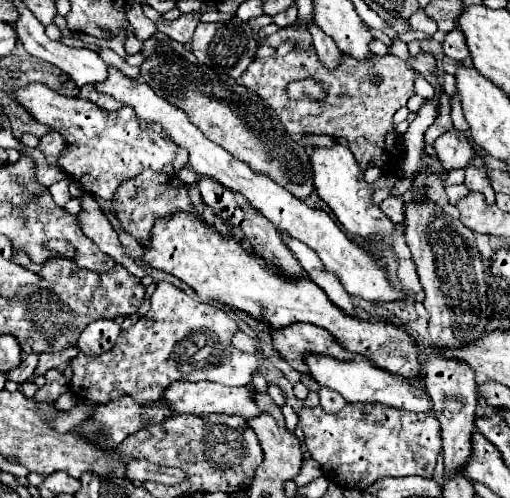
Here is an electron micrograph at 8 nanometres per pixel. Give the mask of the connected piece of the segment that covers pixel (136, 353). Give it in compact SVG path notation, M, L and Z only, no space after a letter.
M157 283L155 293L151 295L151 309L129 329L121 331L117 343L111 351L101 355L85 355L79 353L75 359L71 359L73 379L71 379L71 391L85 401L91 403L105 403L109 401L109 395L113 389L121 389L135 397L139 403L147 401L159 401L167 387L175 381L217 381L221 385L233 385L241 387L251 383L253 373L261 369L263 363L267 363L267 357L261 353L245 353L231 345L233 335L239 331L237 321L231 317L231 313L217 309L215 305L199 303L187 293L183 293L179 287L171 283Z

